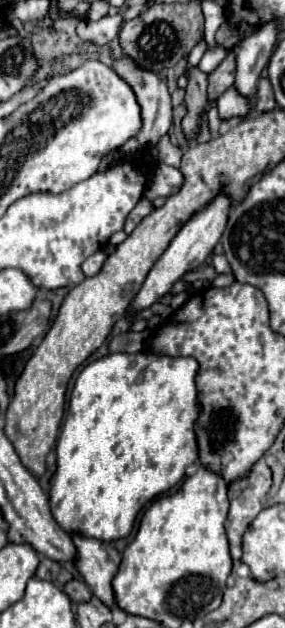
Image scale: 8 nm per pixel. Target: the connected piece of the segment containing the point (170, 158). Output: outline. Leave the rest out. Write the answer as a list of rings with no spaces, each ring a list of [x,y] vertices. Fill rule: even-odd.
[[[168,134],[160,138],[156,147],[159,151],[159,161],[179,168],[183,152],[179,147],[172,145]]]

